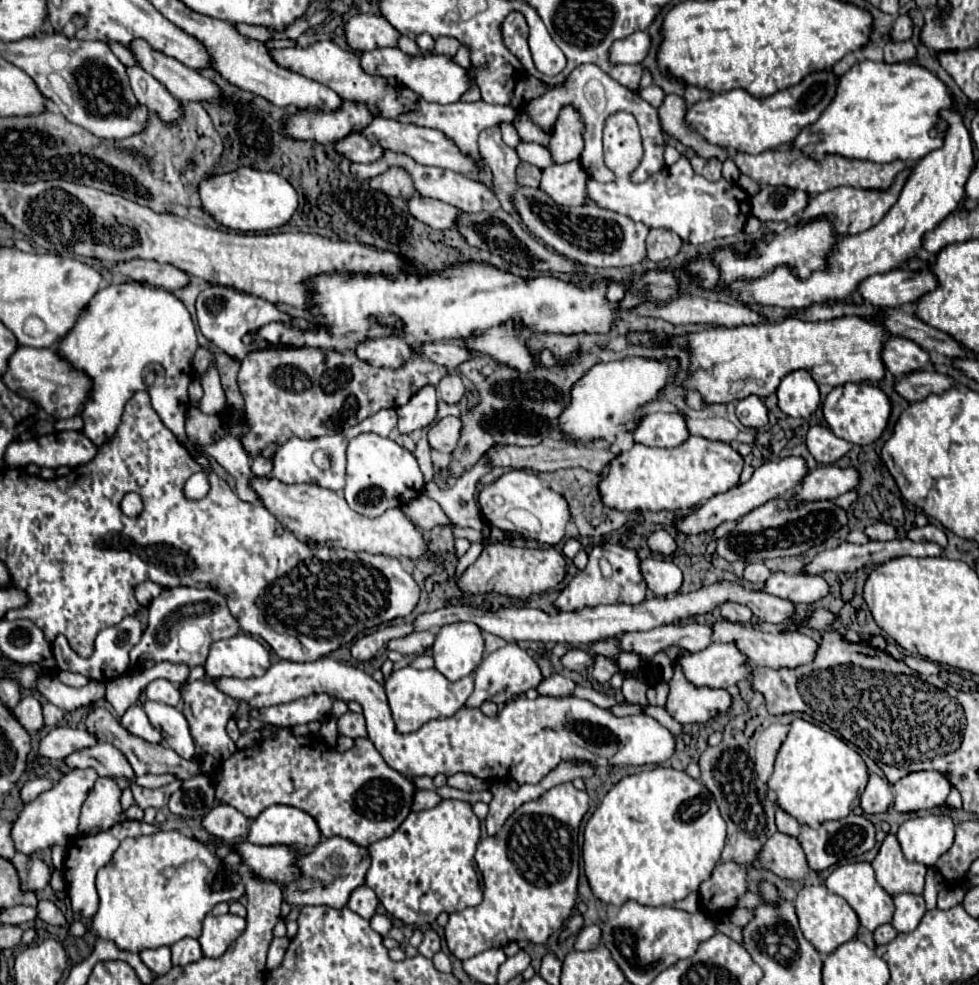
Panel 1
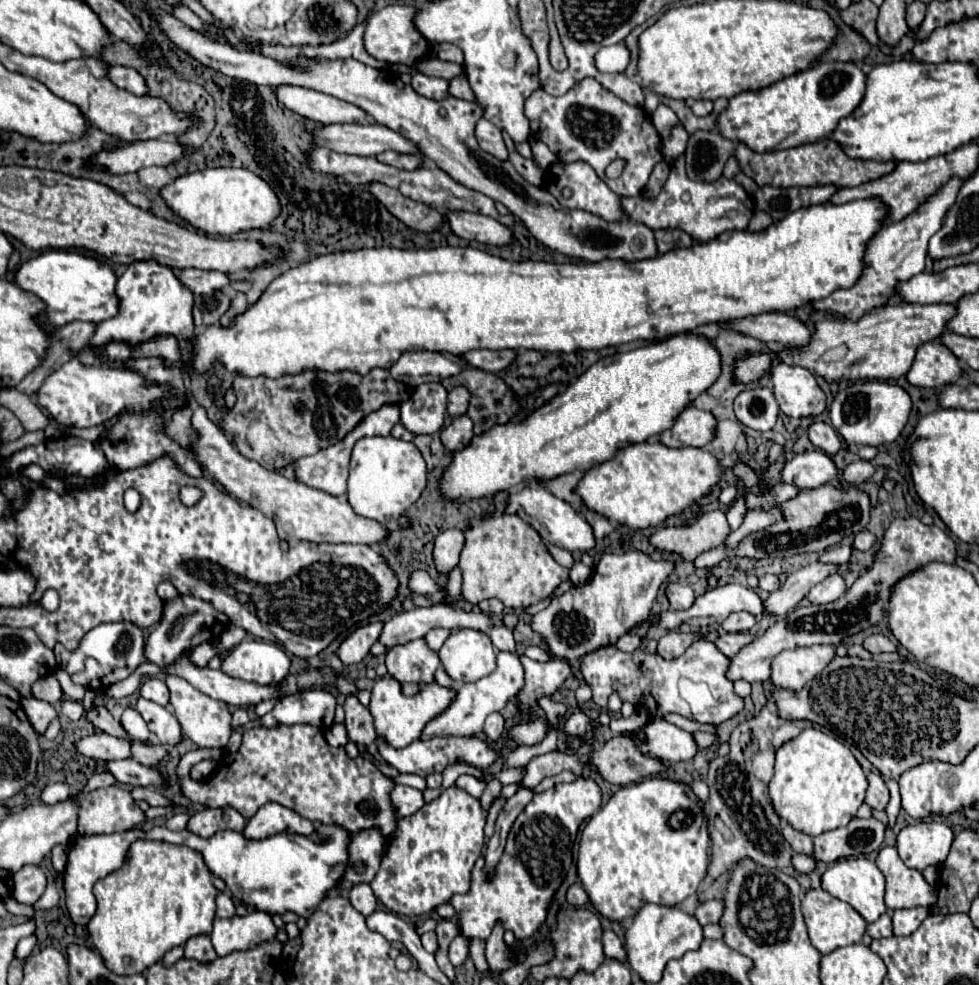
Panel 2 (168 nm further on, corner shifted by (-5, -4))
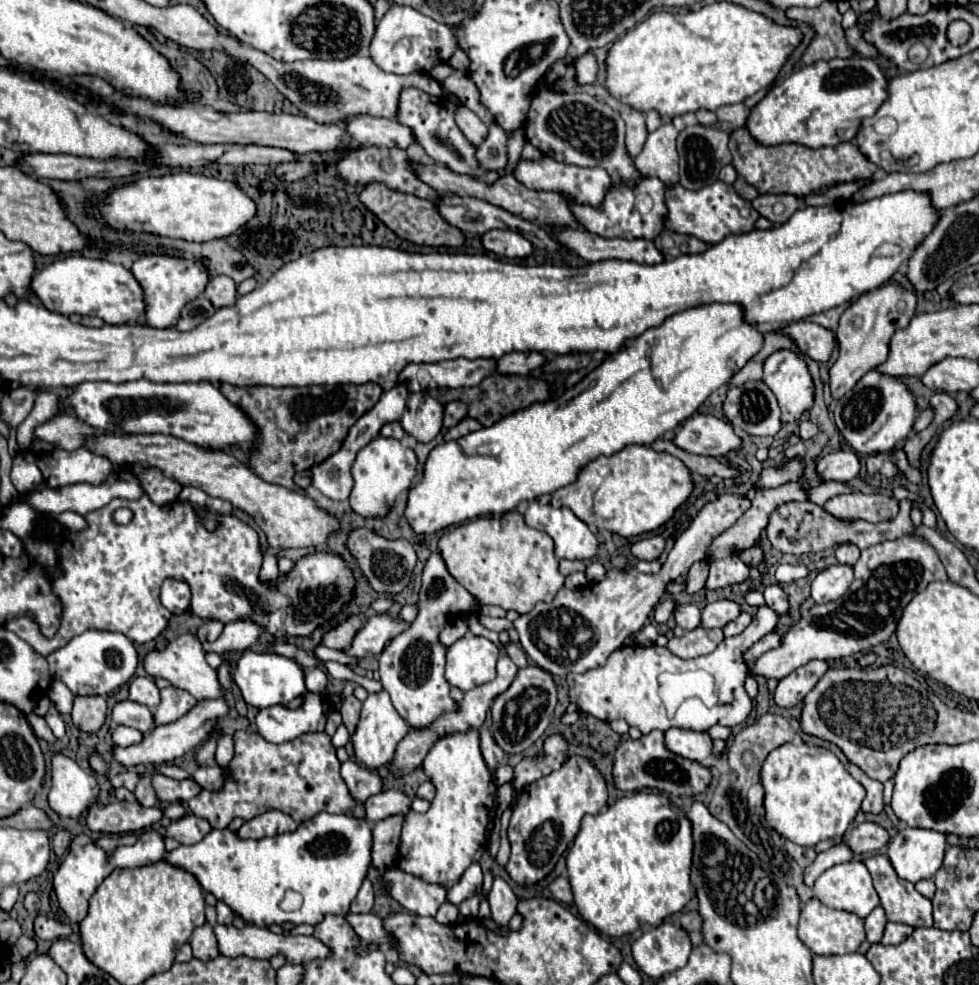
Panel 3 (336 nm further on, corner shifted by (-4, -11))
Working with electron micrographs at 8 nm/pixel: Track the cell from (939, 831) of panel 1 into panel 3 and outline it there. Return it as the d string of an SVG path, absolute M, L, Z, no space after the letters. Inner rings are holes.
M904 828L888 844L888 858L896 874L908 882L934 878L944 852L946 836L936 830Z

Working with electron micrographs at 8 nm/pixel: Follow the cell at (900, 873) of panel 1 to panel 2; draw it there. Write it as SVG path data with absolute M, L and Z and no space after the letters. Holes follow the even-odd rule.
M883 847L877 855L877 867L883 871L885 879L887 879L887 887L885 887L885 905L889 911L895 911L895 909L909 909L909 907L933 907L937 903L937 891L925 881L925 877L915 871L915 869L909 869L901 859L899 859L899 853L895 851L895 847Z

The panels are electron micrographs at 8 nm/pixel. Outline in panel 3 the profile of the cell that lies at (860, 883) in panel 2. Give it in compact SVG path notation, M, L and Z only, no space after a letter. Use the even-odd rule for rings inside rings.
M860 860L832 866L814 882L812 890L828 908L846 910L860 918L866 918L880 904L870 872Z

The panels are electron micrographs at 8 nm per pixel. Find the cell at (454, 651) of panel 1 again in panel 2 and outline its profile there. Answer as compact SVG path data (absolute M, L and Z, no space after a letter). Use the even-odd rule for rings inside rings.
M453 631L439 649L439 659L453 681L469 683L495 671L491 639L481 631Z

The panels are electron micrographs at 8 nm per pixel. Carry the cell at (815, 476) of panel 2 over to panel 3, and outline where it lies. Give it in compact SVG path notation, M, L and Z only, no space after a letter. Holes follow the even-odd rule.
M838 450L822 456L816 470L826 482L850 482L860 474L860 456L852 450Z

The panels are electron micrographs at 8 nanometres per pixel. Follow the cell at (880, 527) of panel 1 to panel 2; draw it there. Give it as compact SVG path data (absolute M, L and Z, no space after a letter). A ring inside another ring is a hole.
M861 531L861 533L855 537L853 547L859 549L859 551L867 551L867 549L871 549L871 545L873 545L875 541L877 541L875 533L871 533L871 531Z

